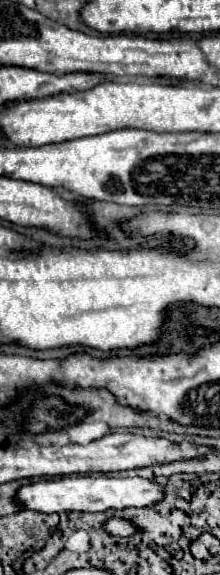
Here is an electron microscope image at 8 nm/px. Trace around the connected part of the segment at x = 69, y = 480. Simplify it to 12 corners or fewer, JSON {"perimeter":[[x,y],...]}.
{"perimeter":[[71,475],[23,485],[39,513],[149,507],[161,487],[141,477]]}

